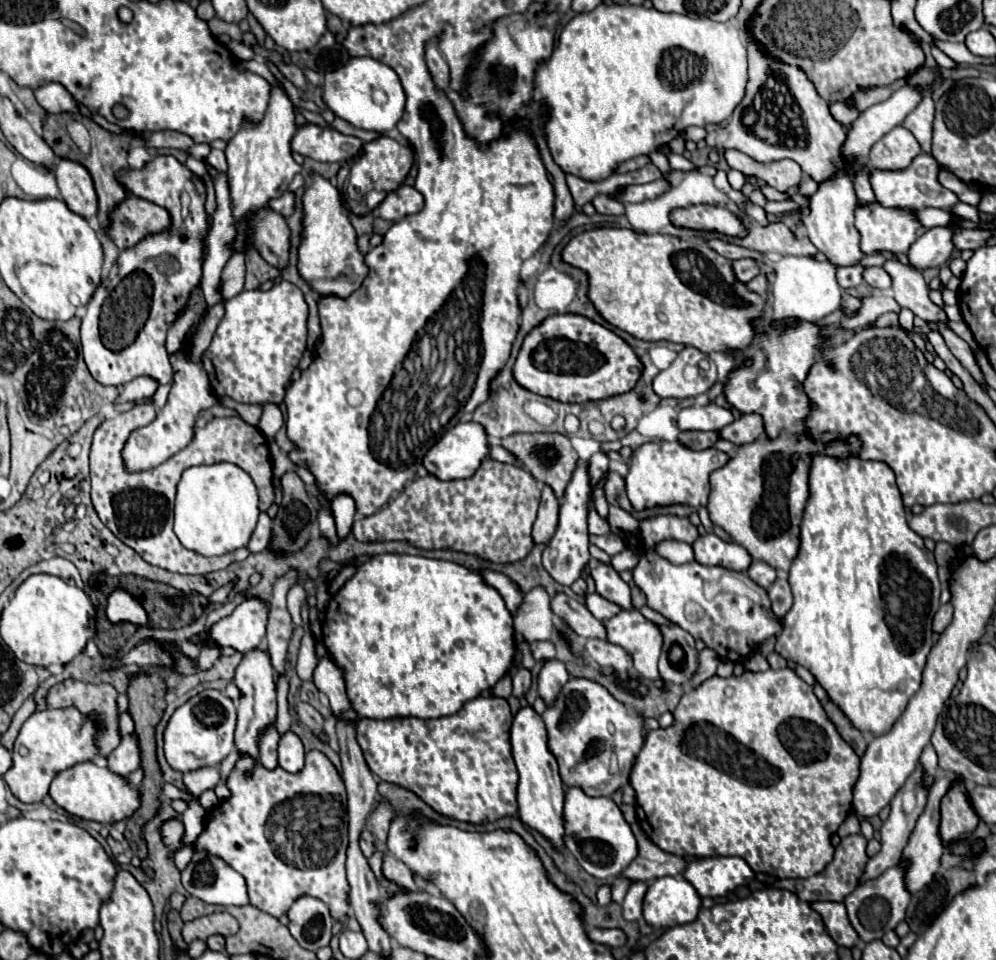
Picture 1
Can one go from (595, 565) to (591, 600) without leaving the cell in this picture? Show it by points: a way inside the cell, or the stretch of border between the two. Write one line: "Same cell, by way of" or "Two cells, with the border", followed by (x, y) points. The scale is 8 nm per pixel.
Two cells, with the border (596, 592), (608, 599), (608, 601), (617, 603), (623, 610)

